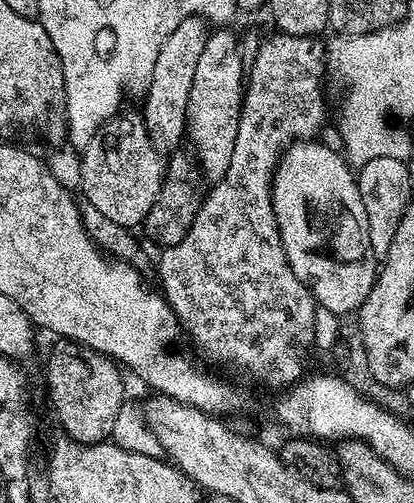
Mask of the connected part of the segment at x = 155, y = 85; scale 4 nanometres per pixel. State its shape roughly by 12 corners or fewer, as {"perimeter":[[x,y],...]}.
{"perimeter":[[193,17],[145,90],[143,131],[158,152],[186,138],[187,101],[207,38]]}

